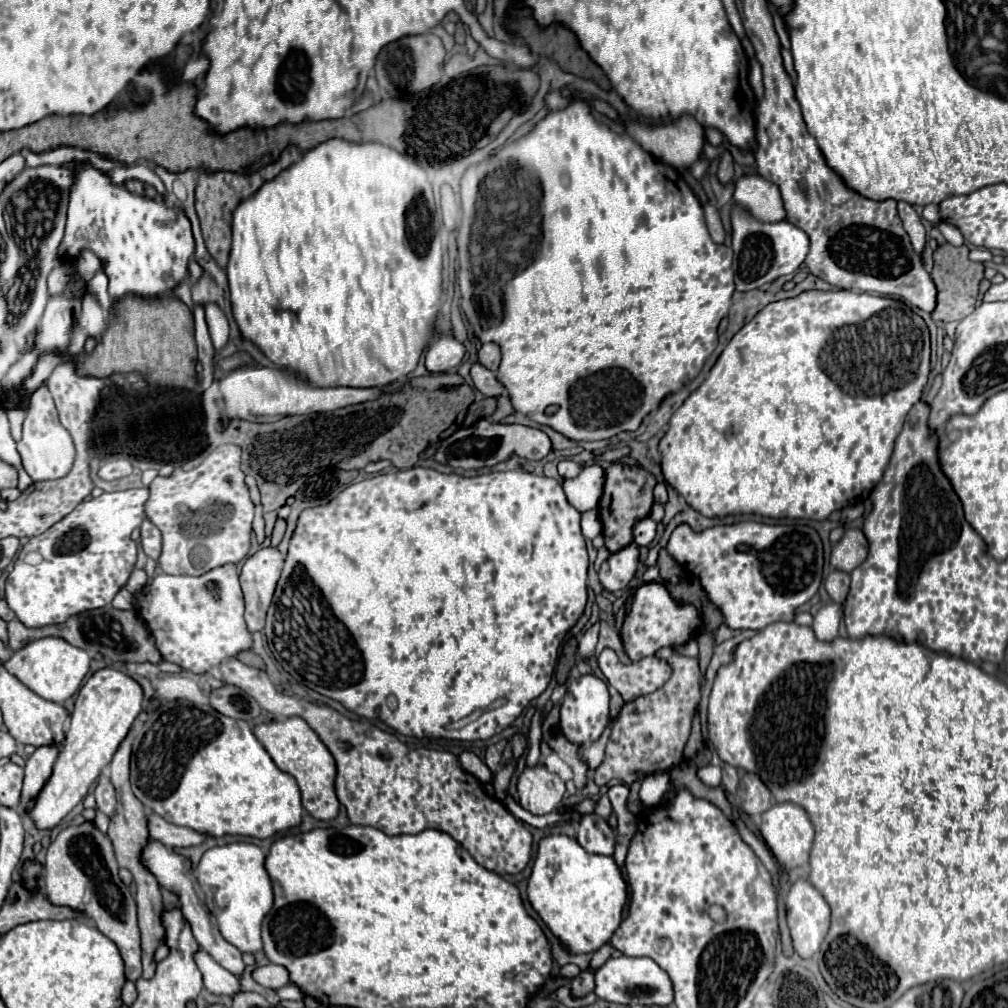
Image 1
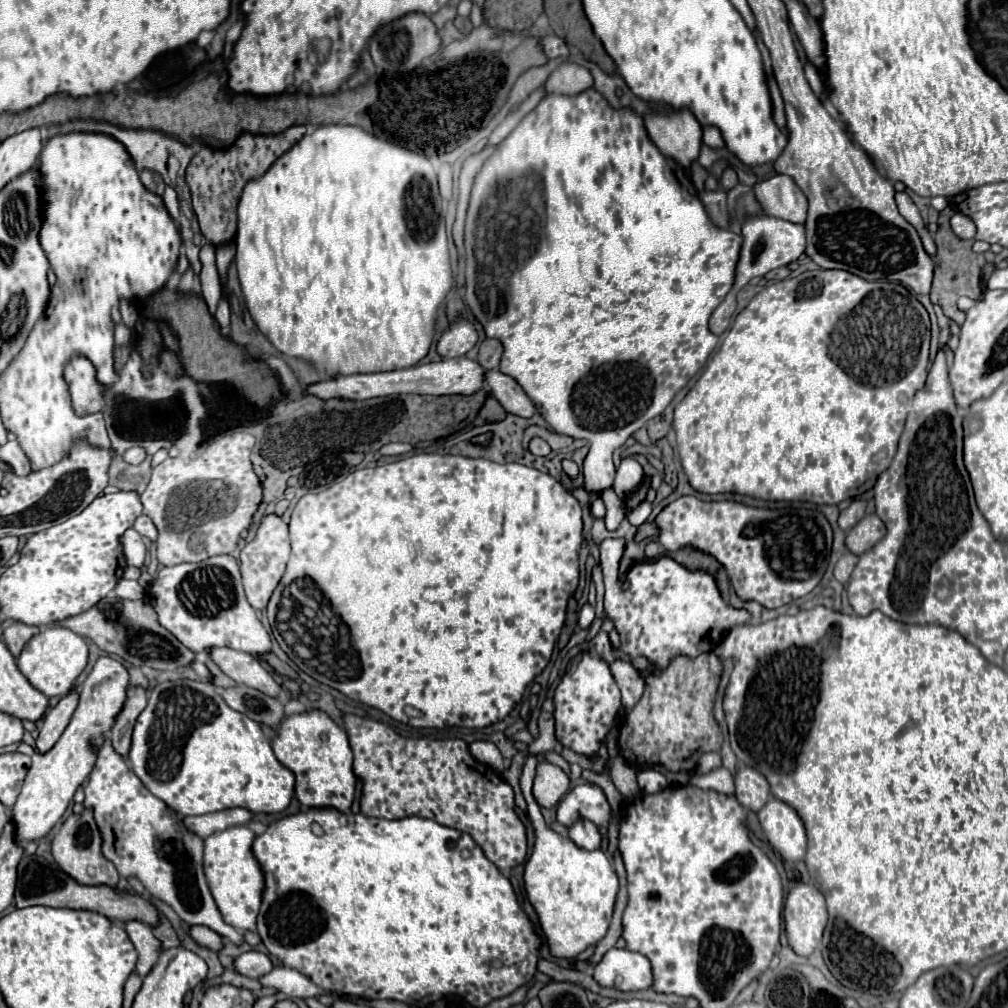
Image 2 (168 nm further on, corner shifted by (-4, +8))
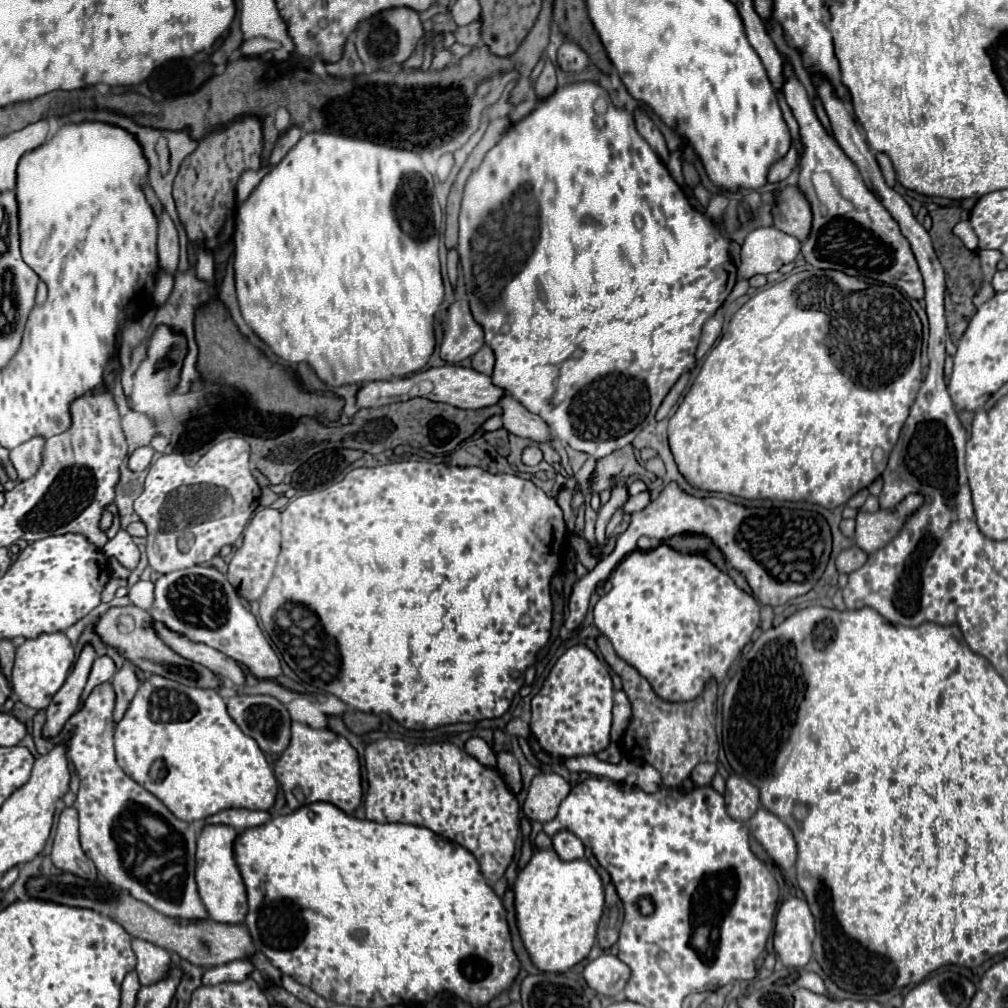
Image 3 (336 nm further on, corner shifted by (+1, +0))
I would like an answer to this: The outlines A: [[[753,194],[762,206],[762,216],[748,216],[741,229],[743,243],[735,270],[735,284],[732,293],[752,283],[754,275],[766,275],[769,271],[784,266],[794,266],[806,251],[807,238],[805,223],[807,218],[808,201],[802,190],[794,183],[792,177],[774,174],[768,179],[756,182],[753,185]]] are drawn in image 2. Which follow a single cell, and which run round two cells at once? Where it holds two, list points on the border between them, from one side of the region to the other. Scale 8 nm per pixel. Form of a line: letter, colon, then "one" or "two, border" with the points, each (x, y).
A: two, border (762, 215), (771, 215), (802, 224)

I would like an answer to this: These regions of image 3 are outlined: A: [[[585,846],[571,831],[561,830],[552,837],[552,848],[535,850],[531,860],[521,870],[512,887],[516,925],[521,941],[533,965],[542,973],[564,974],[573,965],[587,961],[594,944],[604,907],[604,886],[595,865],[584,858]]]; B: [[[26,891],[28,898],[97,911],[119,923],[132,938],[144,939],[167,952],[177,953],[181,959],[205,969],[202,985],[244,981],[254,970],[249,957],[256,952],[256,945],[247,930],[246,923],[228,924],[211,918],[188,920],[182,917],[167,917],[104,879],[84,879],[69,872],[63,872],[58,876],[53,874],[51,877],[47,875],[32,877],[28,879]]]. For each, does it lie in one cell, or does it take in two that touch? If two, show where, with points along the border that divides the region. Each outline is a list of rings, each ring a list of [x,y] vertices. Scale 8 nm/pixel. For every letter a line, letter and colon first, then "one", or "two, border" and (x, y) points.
A: two, border (552, 848), (562, 860), (583, 858)
B: two, border (248, 960), (230, 960), (227, 963), (208, 966), (205, 969)

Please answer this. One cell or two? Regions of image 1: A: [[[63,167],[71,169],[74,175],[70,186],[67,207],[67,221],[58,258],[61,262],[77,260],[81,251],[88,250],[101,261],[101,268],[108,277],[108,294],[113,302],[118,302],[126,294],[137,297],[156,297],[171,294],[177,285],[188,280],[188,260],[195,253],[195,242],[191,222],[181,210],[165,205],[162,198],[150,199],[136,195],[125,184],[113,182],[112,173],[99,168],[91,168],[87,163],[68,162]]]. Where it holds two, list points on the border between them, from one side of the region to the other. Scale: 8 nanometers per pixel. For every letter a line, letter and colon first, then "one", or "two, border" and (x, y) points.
A: one

